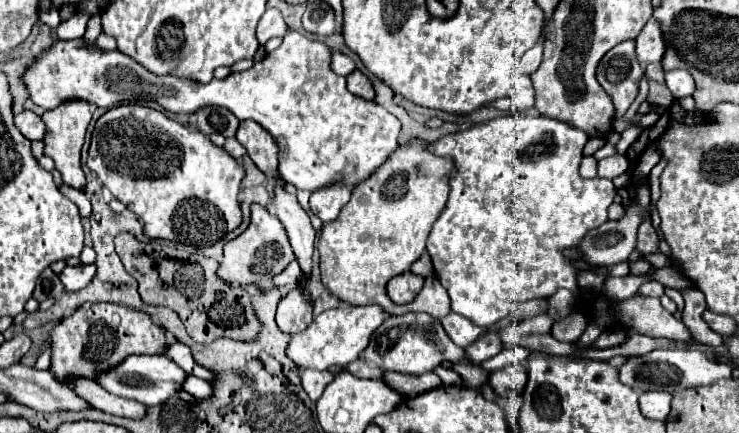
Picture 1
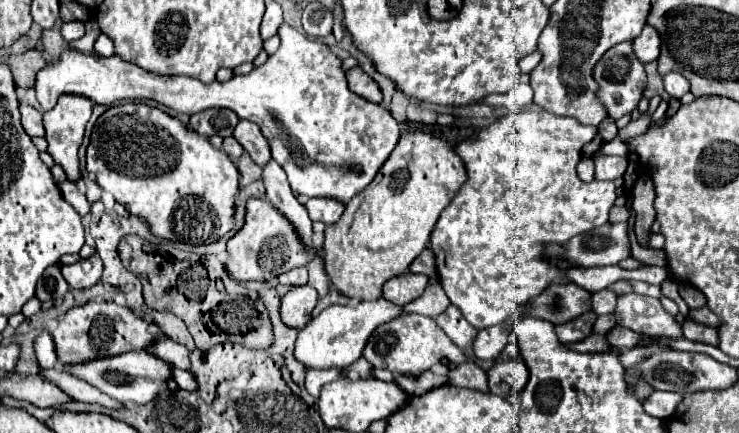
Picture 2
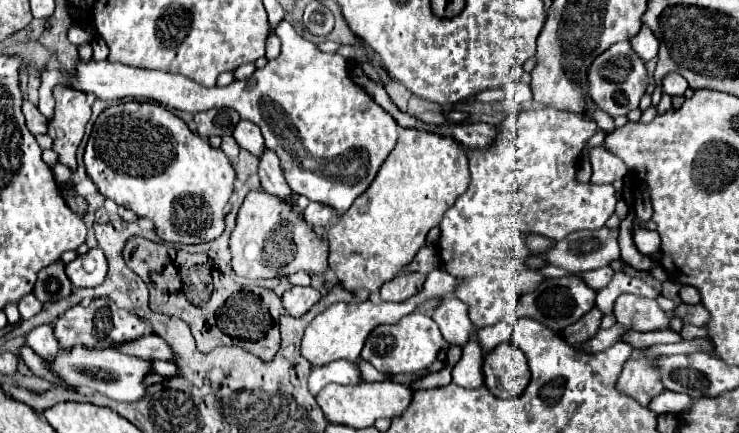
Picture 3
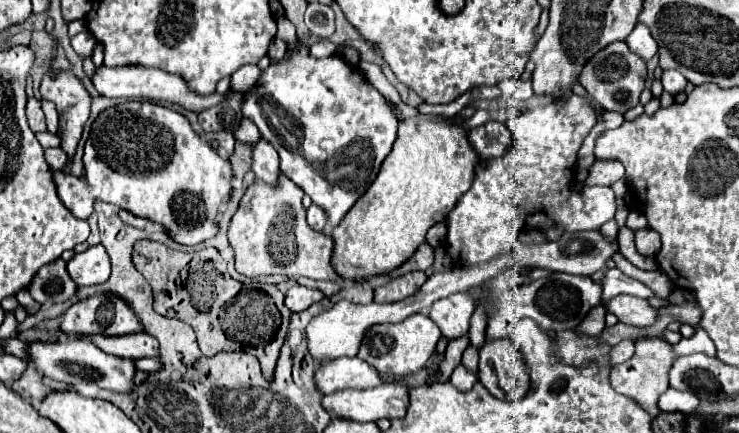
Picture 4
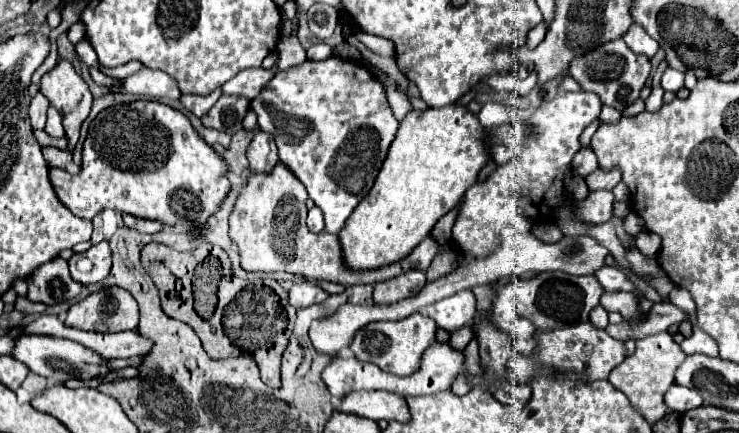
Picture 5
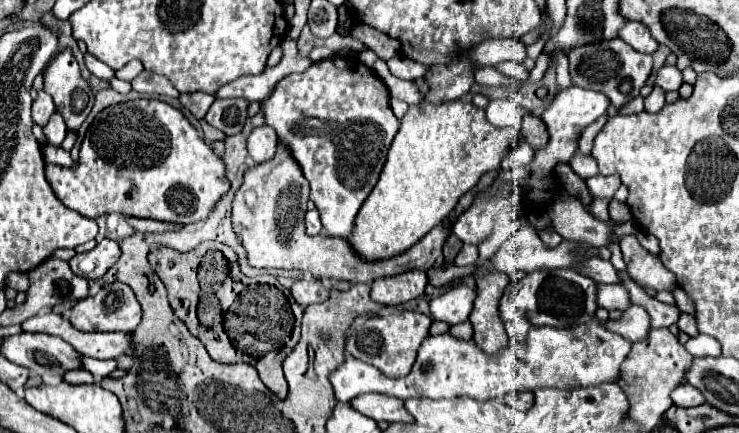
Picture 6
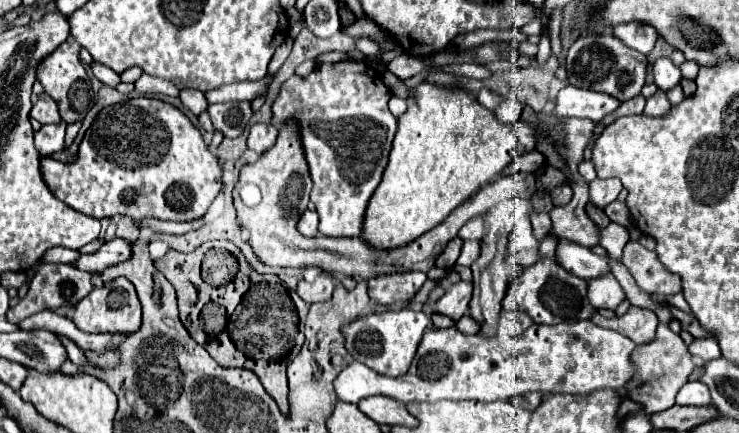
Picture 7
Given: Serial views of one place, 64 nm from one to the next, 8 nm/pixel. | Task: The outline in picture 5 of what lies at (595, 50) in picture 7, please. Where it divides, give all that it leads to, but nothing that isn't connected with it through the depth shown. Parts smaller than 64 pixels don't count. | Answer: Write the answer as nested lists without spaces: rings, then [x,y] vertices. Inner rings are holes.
[[[622,38],[614,40],[614,42],[606,42],[598,48],[594,48],[592,52],[576,58],[572,64],[570,64],[570,76],[582,86],[582,90],[588,90],[588,92],[596,92],[598,96],[602,96],[602,102],[616,108],[616,110],[624,110],[628,104],[632,104],[648,74],[650,74],[650,60],[642,54],[634,54],[626,42],[622,42]]]

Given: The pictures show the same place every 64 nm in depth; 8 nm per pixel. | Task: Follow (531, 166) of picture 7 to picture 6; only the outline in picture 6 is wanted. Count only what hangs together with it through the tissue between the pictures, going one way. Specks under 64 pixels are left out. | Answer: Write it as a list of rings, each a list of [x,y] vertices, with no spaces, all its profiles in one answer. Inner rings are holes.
[[[518,140],[518,142],[512,146],[512,150],[510,150],[508,158],[504,160],[502,168],[504,168],[504,170],[510,170],[512,166],[526,166],[528,162],[532,162],[532,158],[534,158],[534,150],[528,146],[528,142]]]

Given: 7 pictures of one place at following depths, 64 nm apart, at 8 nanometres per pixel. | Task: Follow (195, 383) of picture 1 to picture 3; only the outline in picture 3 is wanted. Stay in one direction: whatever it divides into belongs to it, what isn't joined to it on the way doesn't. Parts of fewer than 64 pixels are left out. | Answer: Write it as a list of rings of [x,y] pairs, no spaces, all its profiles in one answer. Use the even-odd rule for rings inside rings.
[[[152,360],[152,370],[154,374],[160,374],[160,376],[176,376],[176,366],[172,362],[162,362],[162,360]]]

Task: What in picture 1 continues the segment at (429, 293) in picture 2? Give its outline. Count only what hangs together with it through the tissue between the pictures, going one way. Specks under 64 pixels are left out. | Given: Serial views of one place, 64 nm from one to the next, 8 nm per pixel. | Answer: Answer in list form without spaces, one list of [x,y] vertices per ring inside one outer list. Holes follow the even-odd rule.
[[[424,284],[418,298],[404,306],[404,314],[406,312],[424,312],[434,318],[442,318],[446,312],[450,312],[450,298],[440,284]]]

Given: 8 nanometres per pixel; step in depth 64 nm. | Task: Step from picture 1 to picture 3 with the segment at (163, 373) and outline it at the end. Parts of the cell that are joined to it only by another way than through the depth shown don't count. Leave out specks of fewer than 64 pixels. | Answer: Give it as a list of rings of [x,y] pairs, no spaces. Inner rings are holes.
[[[74,346],[70,354],[66,354],[66,350],[60,350],[52,362],[46,362],[46,366],[54,370],[54,374],[62,378],[66,384],[72,384],[72,386],[88,384],[96,392],[122,402],[134,402],[144,396],[146,388],[142,384],[142,378],[150,372],[148,360],[126,356],[116,350],[86,350],[86,346]]]

